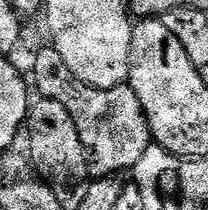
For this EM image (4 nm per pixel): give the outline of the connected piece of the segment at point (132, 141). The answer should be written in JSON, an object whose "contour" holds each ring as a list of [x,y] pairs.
{"contour":[[[52,45],[43,49],[37,58],[32,87],[35,92],[39,91],[37,94],[41,98],[58,101],[68,109],[68,117],[72,117],[72,125],[76,125],[76,133],[80,133],[90,170],[95,176],[118,177],[123,174],[121,171],[129,172],[152,146],[150,126],[134,90],[128,85],[96,89],[80,81],[72,69],[64,65],[64,57],[60,57]]]}

